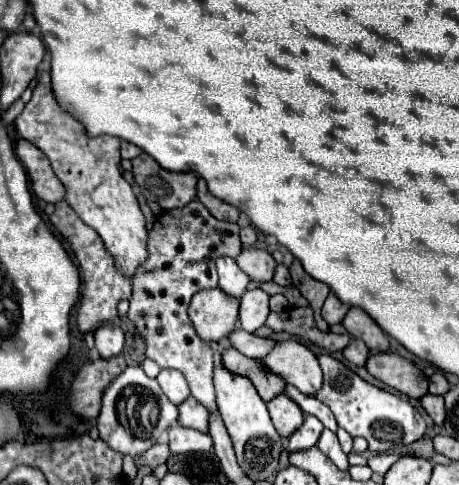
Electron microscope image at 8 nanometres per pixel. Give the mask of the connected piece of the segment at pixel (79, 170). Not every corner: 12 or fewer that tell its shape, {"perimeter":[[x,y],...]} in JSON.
{"perimeter":[[38,76],[16,130],[48,156],[66,202],[118,270],[146,258],[120,140],[90,138]]}

